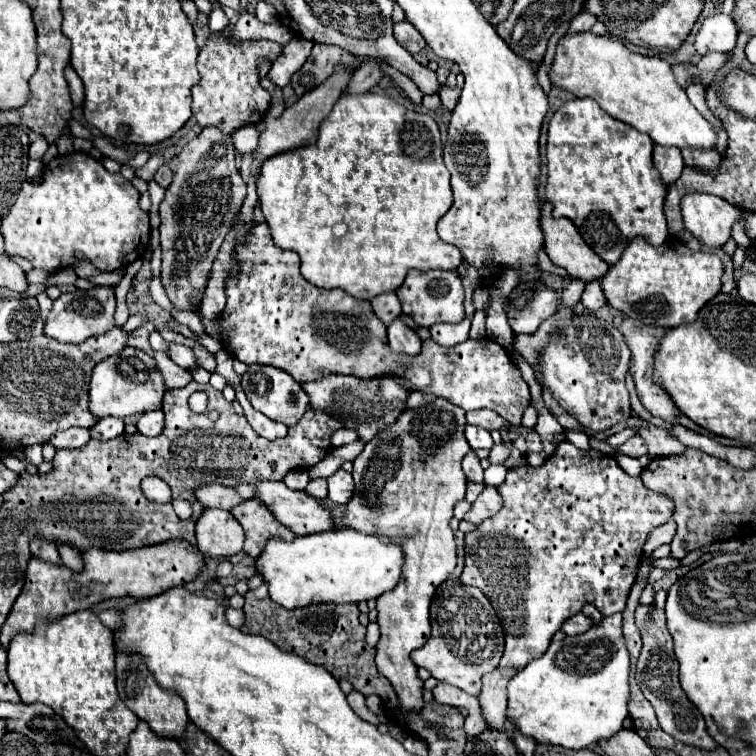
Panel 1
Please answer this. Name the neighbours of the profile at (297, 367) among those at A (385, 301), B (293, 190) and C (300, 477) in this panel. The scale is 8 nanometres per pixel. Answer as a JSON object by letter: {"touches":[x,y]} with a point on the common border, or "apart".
{"A":{"touches":[376,314]},"B":{"touches":[302,274]},"C":"apart"}

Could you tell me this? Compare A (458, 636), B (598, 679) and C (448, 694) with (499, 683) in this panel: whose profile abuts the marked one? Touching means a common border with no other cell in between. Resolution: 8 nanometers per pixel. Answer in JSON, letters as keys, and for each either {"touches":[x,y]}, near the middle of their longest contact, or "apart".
{"A":{"touches":[482,678]},"B":{"touches":[506,697]},"C":{"touches":[481,712]}}

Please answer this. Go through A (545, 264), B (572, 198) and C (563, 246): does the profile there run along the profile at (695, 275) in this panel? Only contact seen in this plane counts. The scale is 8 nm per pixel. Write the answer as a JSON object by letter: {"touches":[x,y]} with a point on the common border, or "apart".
{"A":"apart","B":{"touches":[648,242]},"C":{"touches":[605,273]}}

